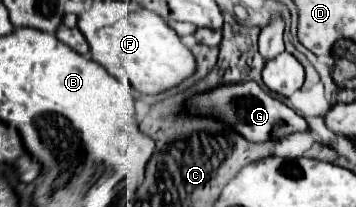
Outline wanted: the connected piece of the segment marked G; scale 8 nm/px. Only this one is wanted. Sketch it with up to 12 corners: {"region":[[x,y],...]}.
{"region":[[254,81],[222,85],[188,111],[226,121],[248,141],[306,131]]}

